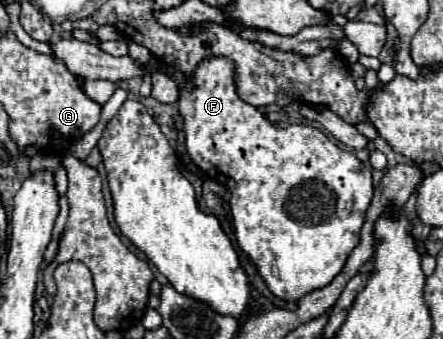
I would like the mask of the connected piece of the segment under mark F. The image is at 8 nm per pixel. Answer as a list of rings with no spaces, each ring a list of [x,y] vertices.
[[[209,57],[205,59],[195,73],[189,77],[193,83],[193,89],[181,89],[179,95],[179,111],[183,115],[183,131],[185,131],[185,147],[189,157],[193,159],[193,163],[205,171],[211,179],[215,179],[217,183],[225,185],[231,191],[231,213],[233,213],[233,223],[235,223],[235,237],[239,247],[251,257],[251,261],[255,263],[255,267],[259,269],[261,277],[267,281],[267,287],[285,301],[299,301],[303,295],[321,289],[325,285],[329,285],[333,281],[333,277],[343,269],[349,253],[357,247],[359,243],[359,231],[365,219],[365,211],[373,199],[373,179],[371,179],[371,169],[367,169],[353,153],[343,151],[341,147],[337,147],[329,137],[325,137],[319,129],[313,129],[309,125],[291,125],[287,129],[277,129],[273,127],[253,105],[245,103],[239,99],[237,89],[235,89],[235,81],[233,81],[233,63],[225,57]]]

